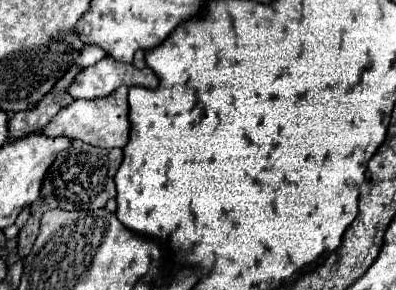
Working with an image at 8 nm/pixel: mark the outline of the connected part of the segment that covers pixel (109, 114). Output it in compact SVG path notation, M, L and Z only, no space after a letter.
M120 86L106 98L96 98L96 100L74 100L72 104L64 106L42 130L48 136L66 136L66 138L76 138L82 140L90 146L100 146L100 148L124 148L128 142L128 132L130 132L130 122L128 122L128 86Z

